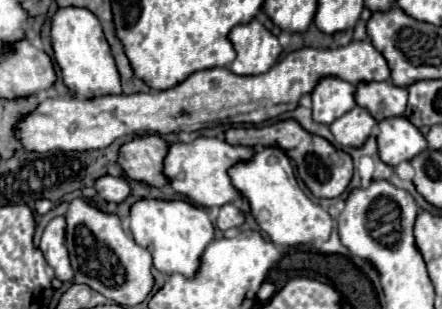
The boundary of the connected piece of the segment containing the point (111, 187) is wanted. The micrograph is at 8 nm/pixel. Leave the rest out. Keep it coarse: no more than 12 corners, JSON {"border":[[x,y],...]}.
{"border":[[99,178],[95,190],[105,202],[129,196],[125,178]]}

